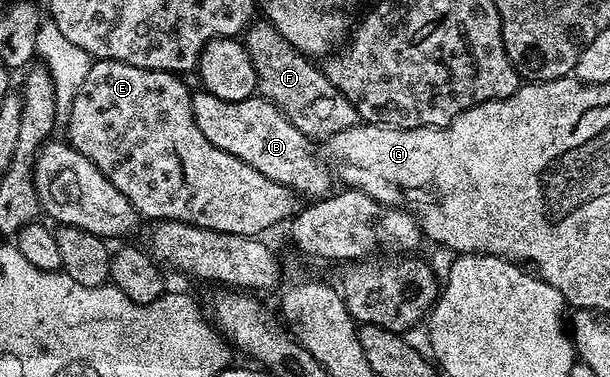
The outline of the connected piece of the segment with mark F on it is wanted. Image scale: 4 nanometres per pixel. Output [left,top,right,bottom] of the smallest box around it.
[243,18,359,141]

